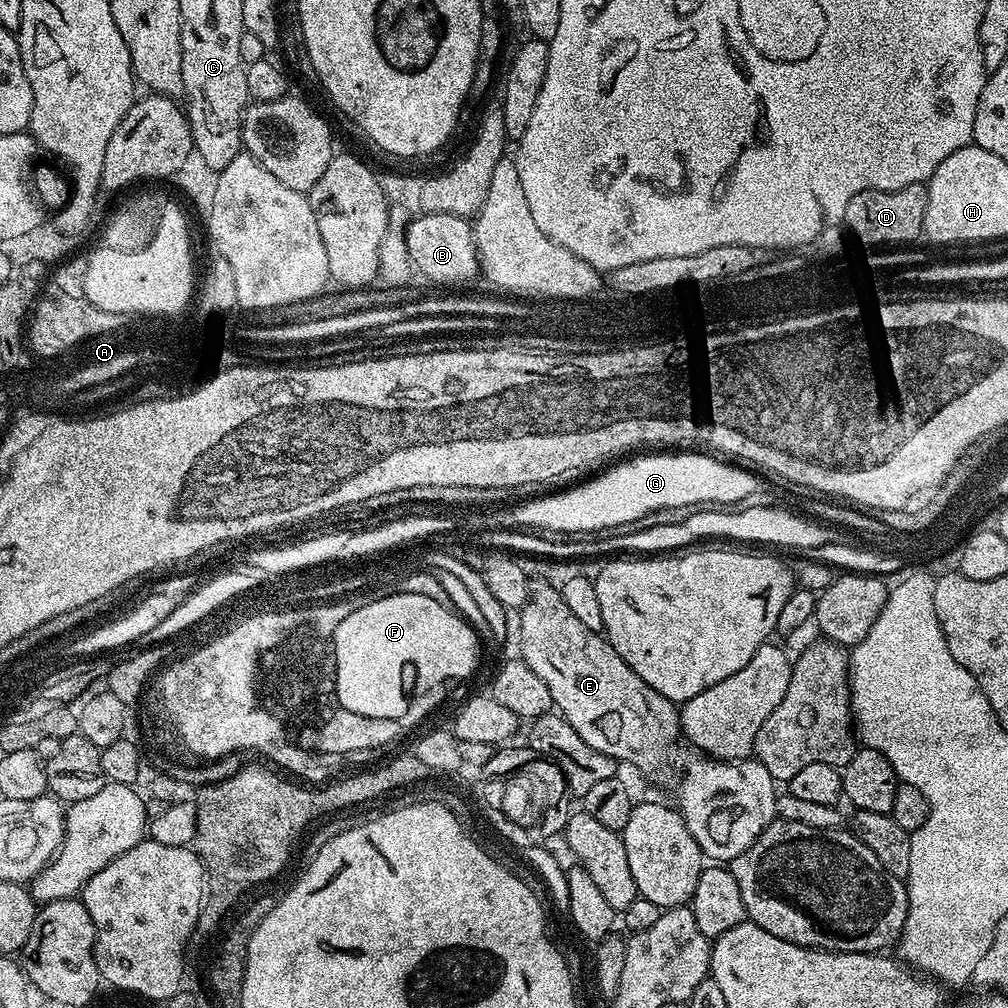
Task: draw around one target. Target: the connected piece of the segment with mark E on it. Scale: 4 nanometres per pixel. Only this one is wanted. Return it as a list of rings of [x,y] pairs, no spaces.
[[[552,584],[531,585],[528,600],[519,609],[520,615],[520,652],[524,664],[546,682],[546,690],[550,690],[553,705],[562,713],[564,720],[578,730],[582,742],[586,746],[594,746],[594,750],[602,750],[602,754],[610,754],[618,762],[624,760],[633,764],[648,780],[653,780],[662,787],[672,787],[676,791],[675,807],[686,822],[690,834],[694,834],[694,842],[698,842],[705,857],[712,862],[731,862],[738,858],[752,845],[777,819],[776,798],[777,781],[772,779],[770,770],[762,766],[754,758],[733,762],[731,760],[713,760],[704,755],[699,748],[682,739],[680,726],[680,708],[665,696],[660,696],[610,646],[610,642],[601,633],[590,630],[575,614],[570,614],[570,606],[562,602],[559,587]]]

